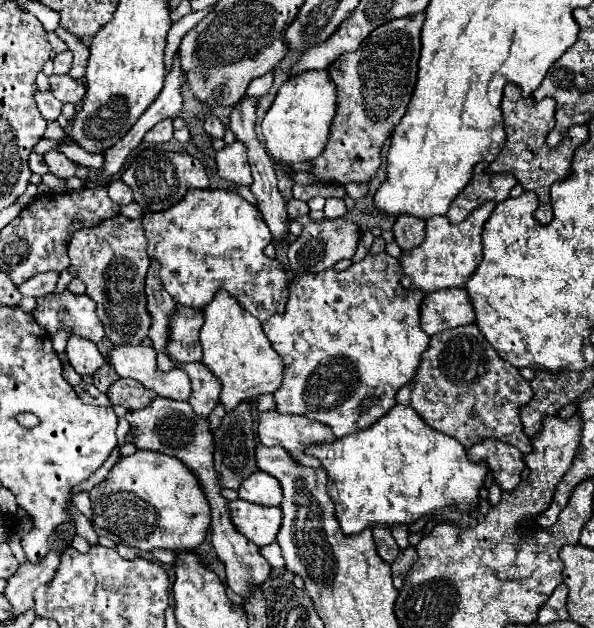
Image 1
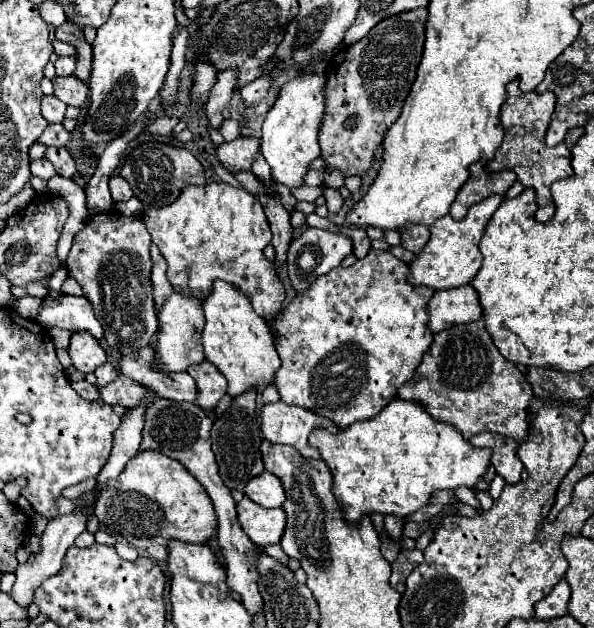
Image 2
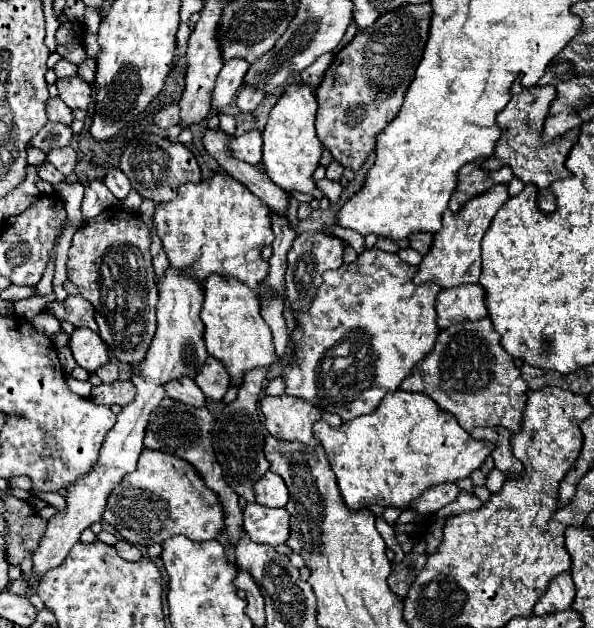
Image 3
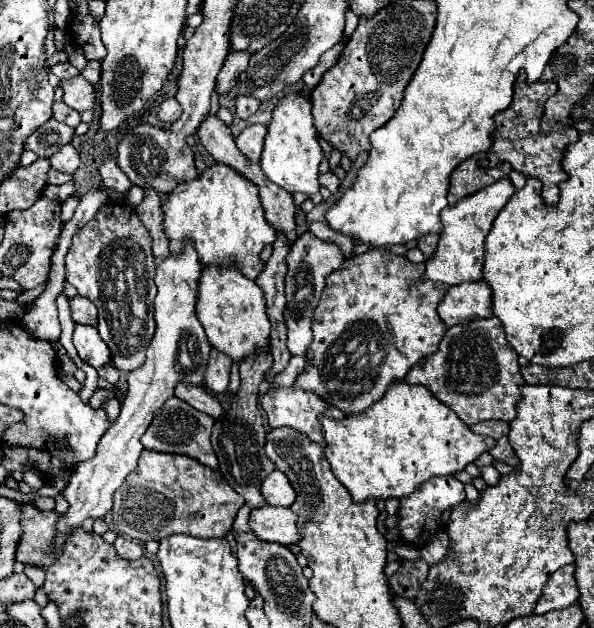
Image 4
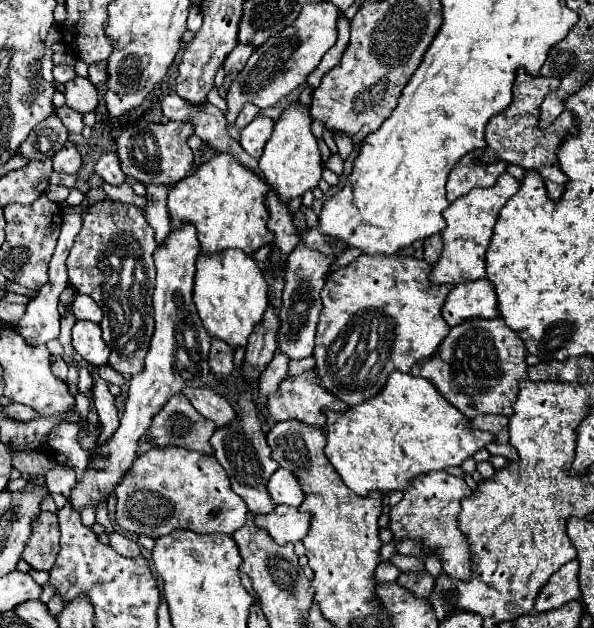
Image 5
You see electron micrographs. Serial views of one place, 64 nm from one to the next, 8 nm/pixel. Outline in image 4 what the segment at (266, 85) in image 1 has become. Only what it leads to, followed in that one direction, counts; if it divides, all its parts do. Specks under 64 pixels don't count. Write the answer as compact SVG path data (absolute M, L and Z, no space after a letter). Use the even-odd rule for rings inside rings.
M236 96L236 116L242 120L248 120L260 106L260 100L256 100L254 96Z

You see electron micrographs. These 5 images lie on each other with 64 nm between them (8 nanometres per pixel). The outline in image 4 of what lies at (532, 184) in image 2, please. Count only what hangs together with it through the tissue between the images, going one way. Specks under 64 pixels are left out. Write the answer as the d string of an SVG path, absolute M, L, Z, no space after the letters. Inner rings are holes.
M524 74L518 76L514 84L514 98L506 110L494 116L496 132L494 132L494 144L490 148L490 154L494 162L508 162L514 170L524 174L526 178L538 178L542 182L542 200L546 206L556 206L560 198L558 184L566 180L566 172L562 170L562 156L568 144L572 144L572 136L568 132L572 128L554 128L548 136L540 132L540 118L544 114L544 104L550 96L556 94L554 82L534 82L526 84Z

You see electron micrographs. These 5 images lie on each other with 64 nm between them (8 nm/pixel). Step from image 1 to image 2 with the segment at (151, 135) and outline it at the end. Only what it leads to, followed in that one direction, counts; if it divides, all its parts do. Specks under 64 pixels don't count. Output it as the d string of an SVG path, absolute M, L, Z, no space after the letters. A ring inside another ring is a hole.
M160 116L148 126L148 132L156 134L156 136L172 136L172 128L176 126L176 122L178 122L178 118L174 118L174 116Z

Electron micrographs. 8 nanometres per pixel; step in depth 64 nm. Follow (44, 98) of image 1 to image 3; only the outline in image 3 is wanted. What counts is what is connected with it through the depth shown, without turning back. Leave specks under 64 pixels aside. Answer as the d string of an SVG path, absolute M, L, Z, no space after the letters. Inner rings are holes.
M58 96L46 102L46 114L48 114L48 120L50 120L50 122L70 124L70 122L74 120L74 118L72 118L72 110L70 110Z

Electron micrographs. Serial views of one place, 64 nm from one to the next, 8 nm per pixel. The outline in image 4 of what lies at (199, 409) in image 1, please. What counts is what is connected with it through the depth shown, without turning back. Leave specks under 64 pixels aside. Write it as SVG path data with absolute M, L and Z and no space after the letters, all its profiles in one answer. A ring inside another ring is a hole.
M216 350L210 352L208 366L204 372L204 384L212 394L226 392L230 382L230 366L232 366L232 360L228 360L228 356L218 354Z

